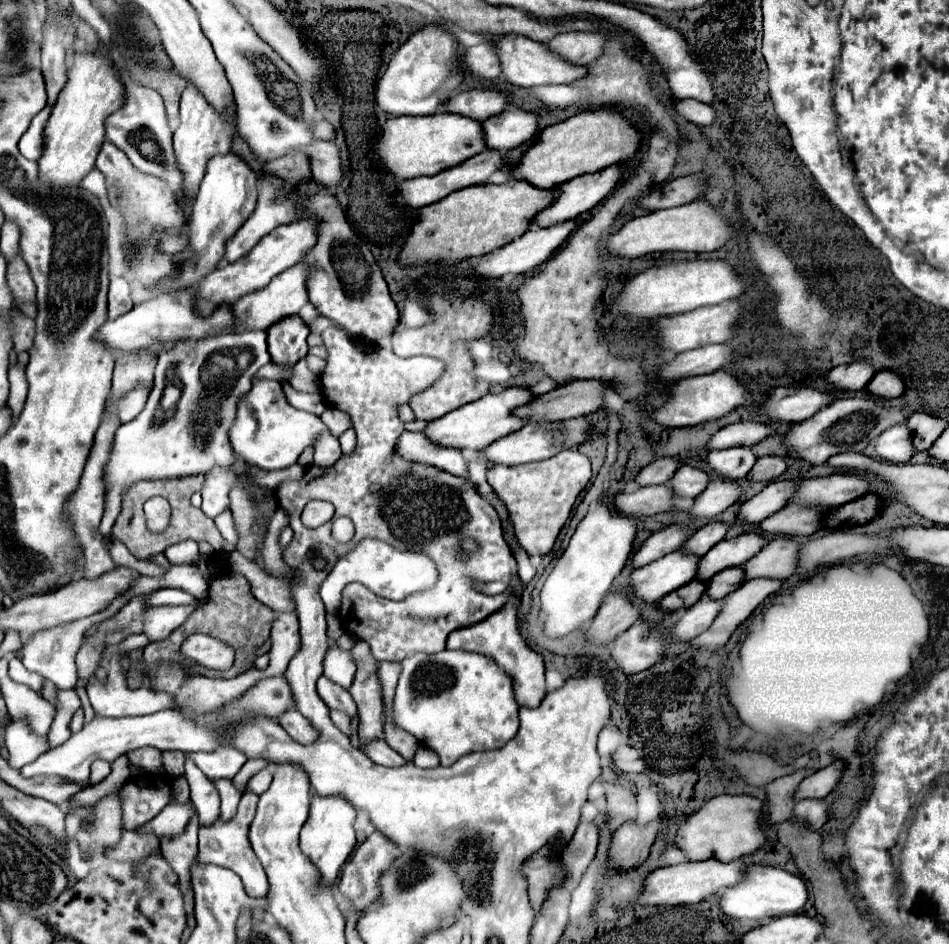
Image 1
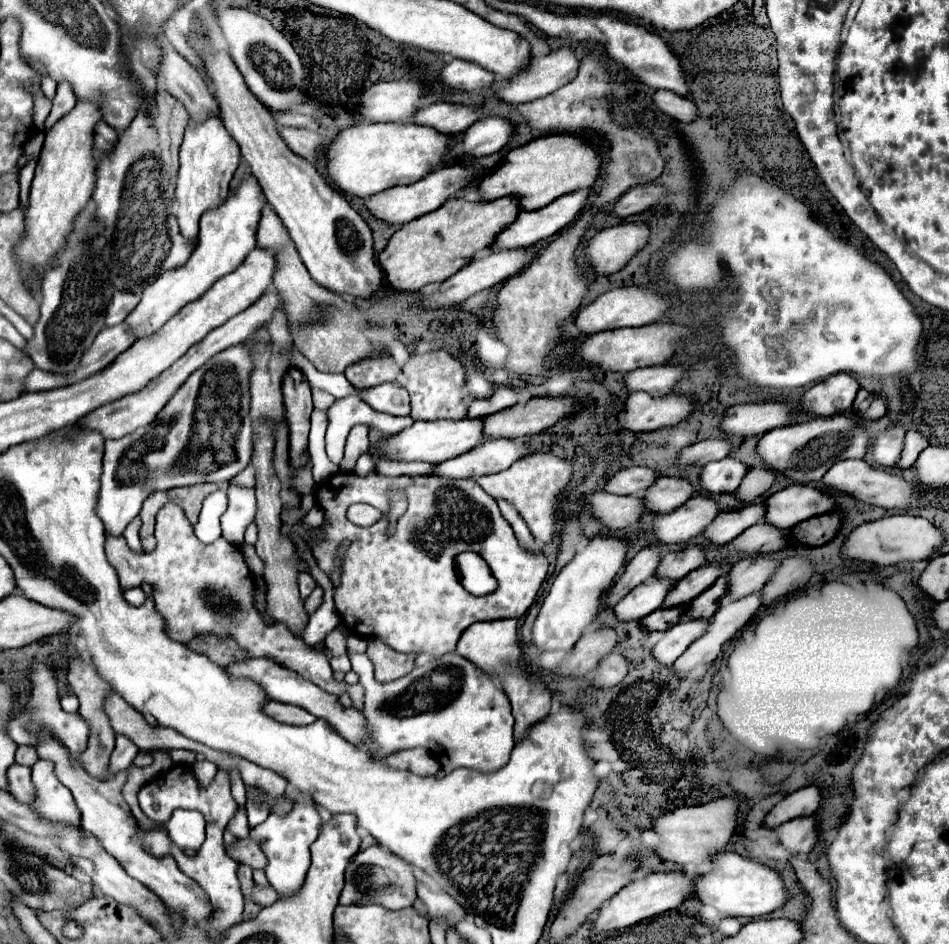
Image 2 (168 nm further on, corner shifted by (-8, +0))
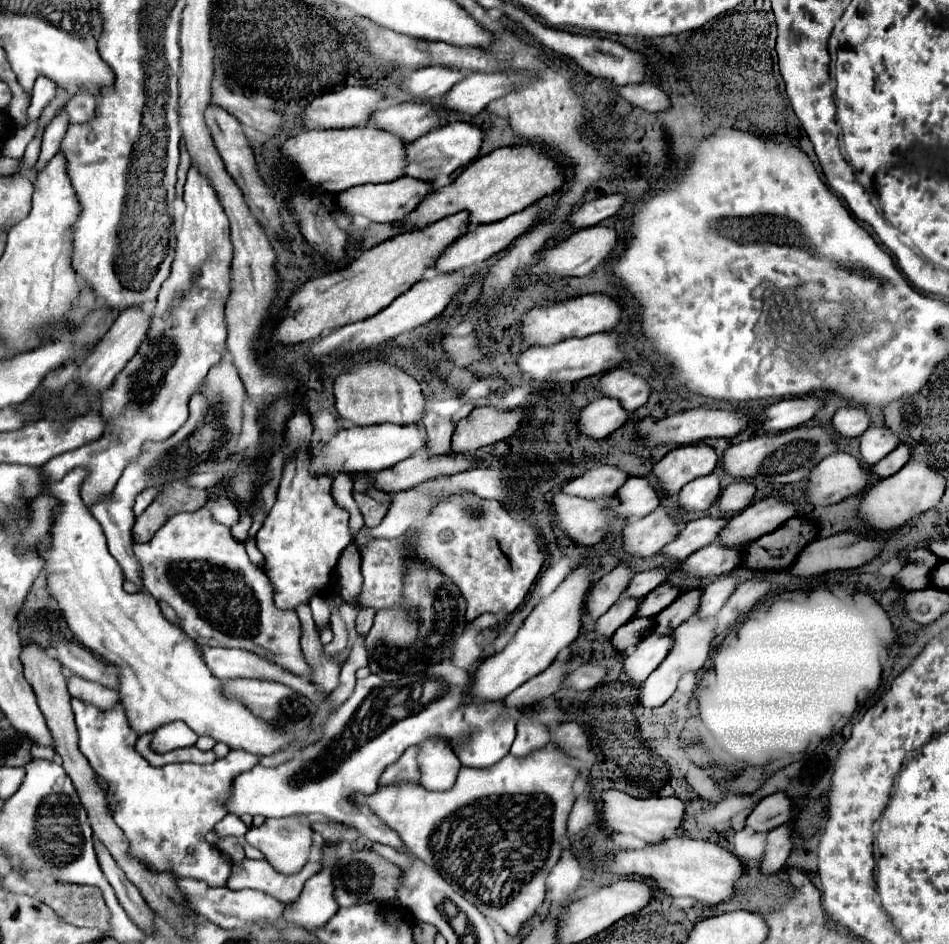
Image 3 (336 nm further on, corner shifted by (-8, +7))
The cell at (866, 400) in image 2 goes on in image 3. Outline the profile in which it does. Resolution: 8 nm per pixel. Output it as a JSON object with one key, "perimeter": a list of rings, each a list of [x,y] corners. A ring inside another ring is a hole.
{"perimeter":[[[846,405],[840,407],[834,415],[834,429],[846,437],[856,437],[862,435],[868,425],[870,425],[870,415],[864,407],[860,405]]]}

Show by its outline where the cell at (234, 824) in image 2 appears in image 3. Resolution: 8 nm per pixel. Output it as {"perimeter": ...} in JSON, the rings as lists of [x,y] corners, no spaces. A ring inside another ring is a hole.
{"perimeter":[[[226,815],[216,827],[214,827],[214,831],[220,835],[220,837],[226,837],[226,835],[234,835],[234,837],[244,837],[246,833],[248,833],[248,825],[244,825],[242,821],[240,821],[240,817],[236,817],[236,815]]]}

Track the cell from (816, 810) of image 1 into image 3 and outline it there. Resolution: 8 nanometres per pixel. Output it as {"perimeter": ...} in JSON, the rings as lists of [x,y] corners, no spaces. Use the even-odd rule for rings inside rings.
{"perimeter":[[[780,825],[768,833],[768,847],[762,859],[764,873],[776,873],[786,865],[786,859],[792,853],[792,827]]]}

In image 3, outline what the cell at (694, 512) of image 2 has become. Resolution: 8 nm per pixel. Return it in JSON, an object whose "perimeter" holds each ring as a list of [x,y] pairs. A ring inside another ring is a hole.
{"perimeter":[[[658,507],[650,515],[626,523],[626,527],[622,529],[626,545],[624,549],[632,555],[650,557],[658,553],[664,545],[674,541],[678,533],[678,519],[670,517],[670,513],[664,507]]]}

